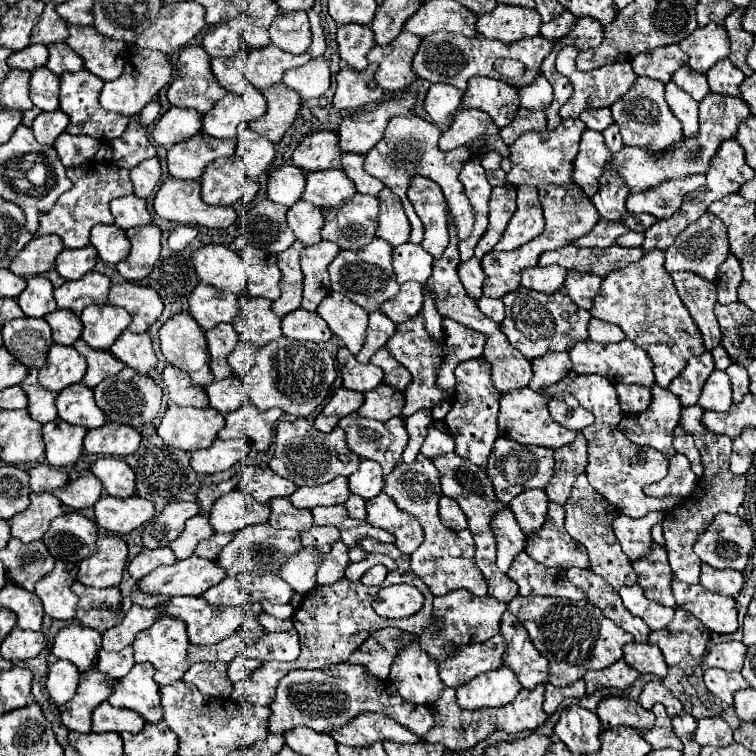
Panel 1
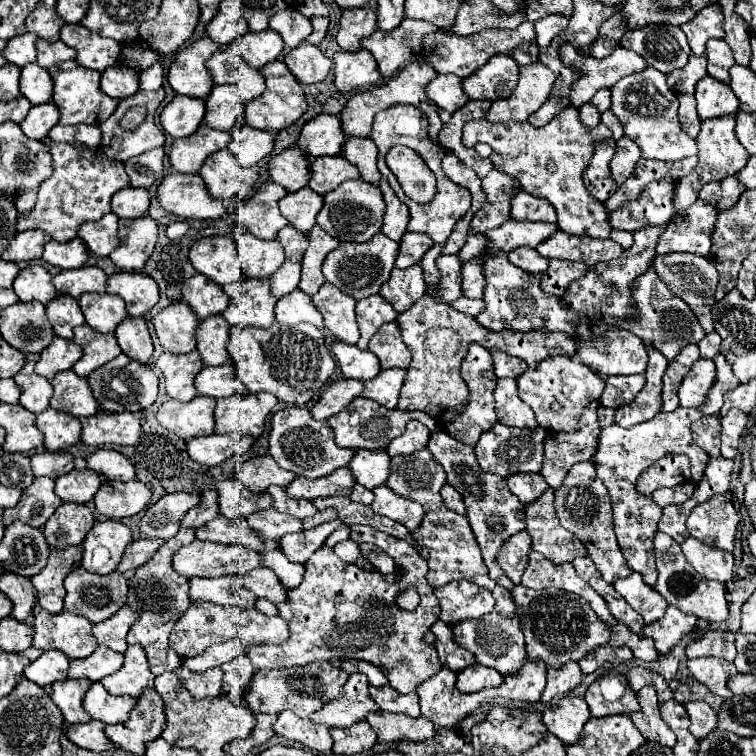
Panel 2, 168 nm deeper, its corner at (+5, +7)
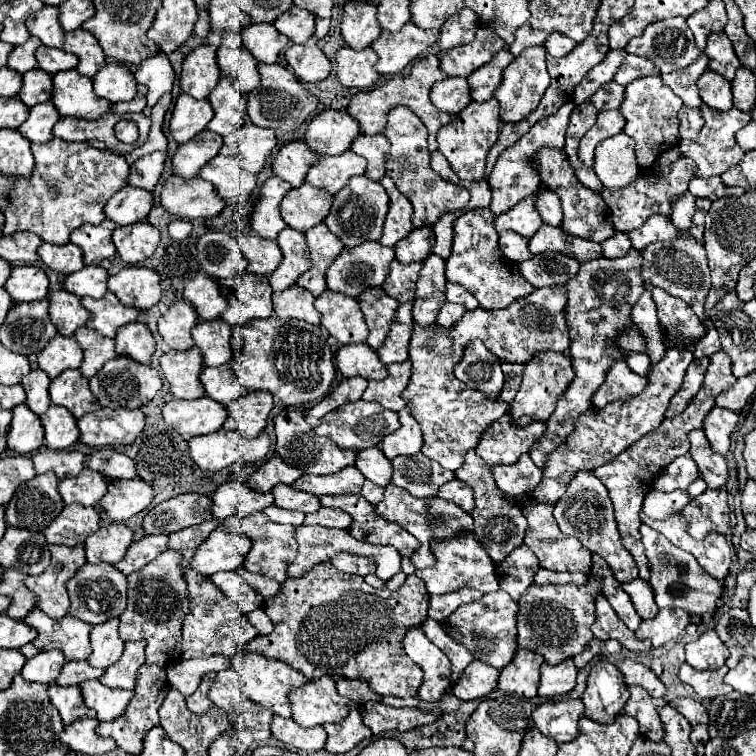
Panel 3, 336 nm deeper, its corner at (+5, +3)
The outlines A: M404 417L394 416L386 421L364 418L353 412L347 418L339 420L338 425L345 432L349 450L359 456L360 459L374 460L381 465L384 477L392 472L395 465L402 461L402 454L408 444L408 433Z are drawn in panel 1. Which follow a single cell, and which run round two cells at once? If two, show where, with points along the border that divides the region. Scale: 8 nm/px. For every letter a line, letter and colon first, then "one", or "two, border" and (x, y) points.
A: one

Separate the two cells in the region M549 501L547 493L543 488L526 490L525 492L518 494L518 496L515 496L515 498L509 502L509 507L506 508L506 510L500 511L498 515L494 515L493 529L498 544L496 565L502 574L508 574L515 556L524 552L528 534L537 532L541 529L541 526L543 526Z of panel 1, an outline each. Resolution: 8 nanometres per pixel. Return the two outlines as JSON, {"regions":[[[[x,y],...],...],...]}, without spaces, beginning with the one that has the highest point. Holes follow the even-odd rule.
{"regions":[[[[535,488],[518,494],[509,502],[509,508],[513,511],[519,527],[527,536],[543,526],[549,501],[543,488]]],[[[508,507],[493,517],[493,529],[497,539],[496,565],[502,574],[508,574],[515,556],[524,552],[527,535],[519,527],[513,511]]]]}

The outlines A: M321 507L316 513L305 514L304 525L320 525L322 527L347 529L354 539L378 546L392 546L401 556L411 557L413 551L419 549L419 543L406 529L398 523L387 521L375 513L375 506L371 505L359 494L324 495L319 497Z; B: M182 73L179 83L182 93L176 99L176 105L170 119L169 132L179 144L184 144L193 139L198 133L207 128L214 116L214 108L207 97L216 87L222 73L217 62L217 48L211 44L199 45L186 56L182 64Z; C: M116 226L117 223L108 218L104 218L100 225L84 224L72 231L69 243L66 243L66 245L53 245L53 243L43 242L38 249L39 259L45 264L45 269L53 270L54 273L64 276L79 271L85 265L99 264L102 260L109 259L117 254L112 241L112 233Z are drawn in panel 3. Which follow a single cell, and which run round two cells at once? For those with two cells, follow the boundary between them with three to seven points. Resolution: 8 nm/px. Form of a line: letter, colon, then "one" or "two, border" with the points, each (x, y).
A: two, border (321, 507), (336, 507), (347, 512), (351, 516), (351, 522), (347, 529)
B: two, border (182, 92), (186, 92), (195, 98), (206, 98)
C: two, border (69, 242), (71, 241), (80, 250), (84, 265)

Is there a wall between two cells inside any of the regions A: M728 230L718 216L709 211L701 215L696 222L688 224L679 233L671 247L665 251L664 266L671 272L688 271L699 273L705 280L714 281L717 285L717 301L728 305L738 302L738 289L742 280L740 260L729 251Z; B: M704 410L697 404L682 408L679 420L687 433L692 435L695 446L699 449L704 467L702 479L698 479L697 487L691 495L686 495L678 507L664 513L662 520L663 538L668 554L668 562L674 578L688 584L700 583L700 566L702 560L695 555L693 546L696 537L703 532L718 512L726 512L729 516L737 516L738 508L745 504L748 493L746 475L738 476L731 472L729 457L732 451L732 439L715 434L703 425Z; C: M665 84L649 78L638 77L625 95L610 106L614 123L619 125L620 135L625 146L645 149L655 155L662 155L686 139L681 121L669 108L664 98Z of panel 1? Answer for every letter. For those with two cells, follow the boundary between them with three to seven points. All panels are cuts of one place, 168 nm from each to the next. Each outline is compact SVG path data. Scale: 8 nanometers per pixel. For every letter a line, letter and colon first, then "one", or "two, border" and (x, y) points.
A: two, border (729, 251), (726, 258), (718, 266), (714, 280)
B: one
C: one

